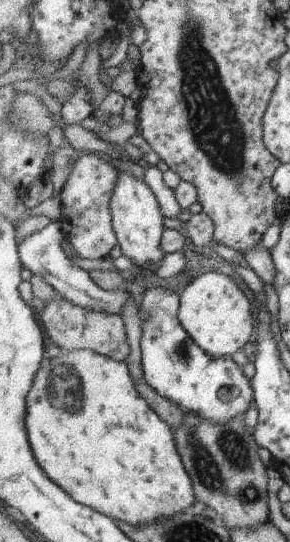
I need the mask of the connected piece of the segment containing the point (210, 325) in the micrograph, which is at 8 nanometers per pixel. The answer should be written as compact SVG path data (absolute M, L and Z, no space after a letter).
M210 271L195 279L182 292L180 319L185 330L207 351L216 357L231 357L243 349L255 332L253 300L245 294L241 284L225 274Z

